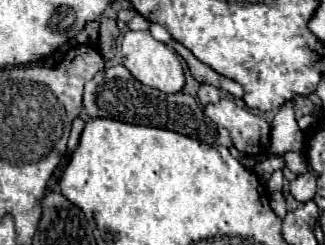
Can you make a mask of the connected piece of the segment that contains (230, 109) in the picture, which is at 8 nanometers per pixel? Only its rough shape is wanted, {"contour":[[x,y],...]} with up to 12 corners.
{"contour":[[232,98],[204,114],[230,132],[238,152],[268,150],[270,124]]}

